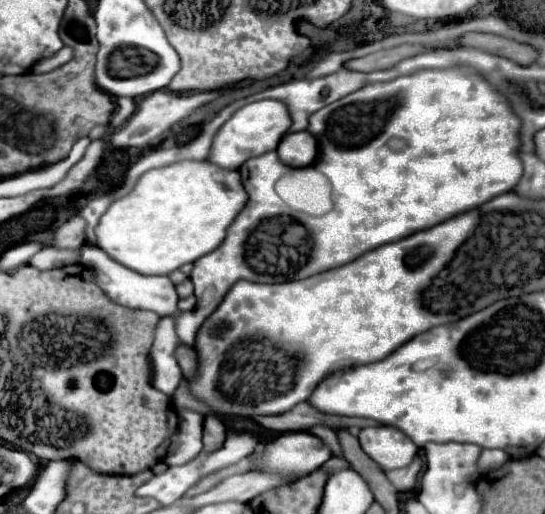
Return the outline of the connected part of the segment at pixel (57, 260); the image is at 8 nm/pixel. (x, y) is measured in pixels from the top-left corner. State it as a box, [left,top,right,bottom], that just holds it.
[30,246,80,270]

